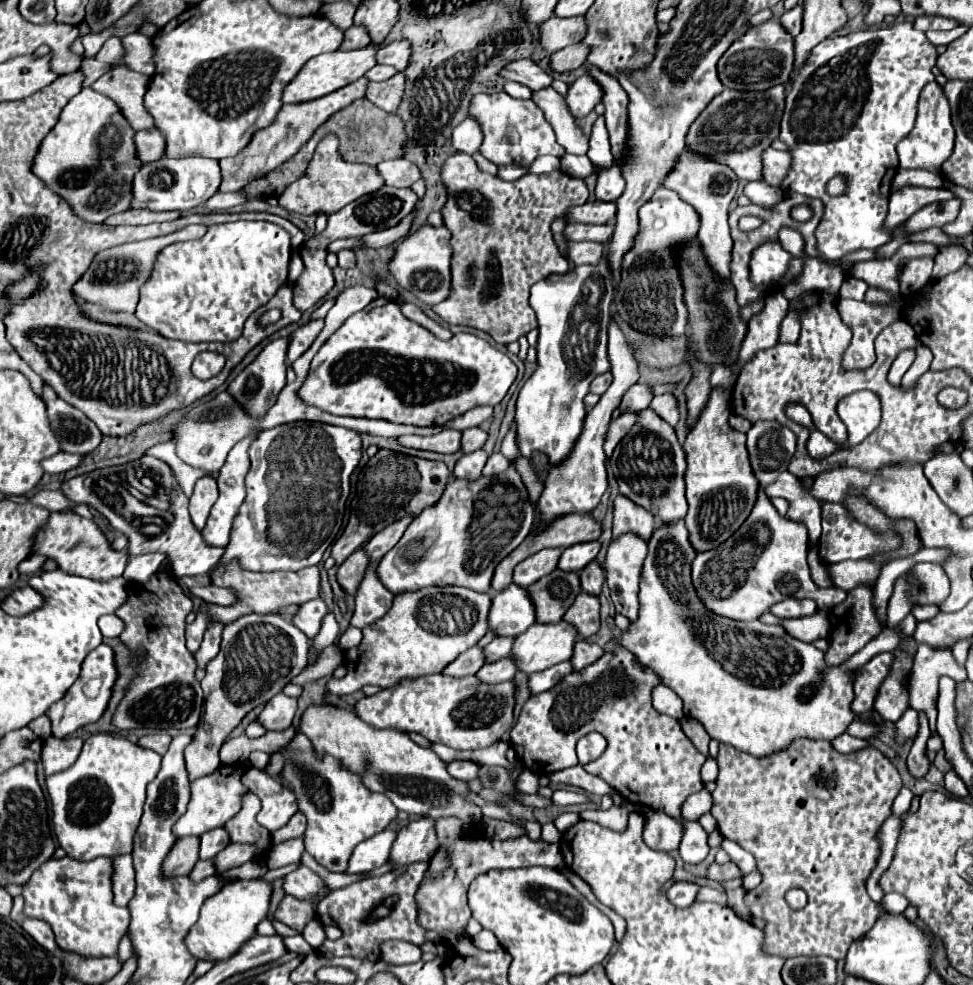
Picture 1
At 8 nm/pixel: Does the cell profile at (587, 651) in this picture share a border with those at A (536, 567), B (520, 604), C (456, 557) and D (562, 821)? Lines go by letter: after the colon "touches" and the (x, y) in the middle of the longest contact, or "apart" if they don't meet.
A: apart
B: apart
C: apart
D: apart

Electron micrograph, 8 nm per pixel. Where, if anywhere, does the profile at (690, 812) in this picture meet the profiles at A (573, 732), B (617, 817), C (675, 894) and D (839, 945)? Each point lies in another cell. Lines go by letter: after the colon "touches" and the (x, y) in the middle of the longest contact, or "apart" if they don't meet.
A: touches (687, 798)
B: apart
C: apart
D: touches (713, 802)

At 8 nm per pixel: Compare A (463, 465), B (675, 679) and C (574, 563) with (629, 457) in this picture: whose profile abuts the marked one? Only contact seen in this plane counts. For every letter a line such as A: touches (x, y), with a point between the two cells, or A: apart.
A: apart
B: touches (672, 523)
C: apart

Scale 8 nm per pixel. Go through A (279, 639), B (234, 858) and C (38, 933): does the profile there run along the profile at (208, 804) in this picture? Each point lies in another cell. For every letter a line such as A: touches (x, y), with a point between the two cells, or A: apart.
A: touches (207, 774)
B: apart
C: apart

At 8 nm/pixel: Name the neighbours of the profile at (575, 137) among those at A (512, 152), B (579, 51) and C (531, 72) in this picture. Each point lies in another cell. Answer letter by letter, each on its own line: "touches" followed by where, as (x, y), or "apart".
A: touches (549, 123)
B: apart
C: touches (542, 89)

